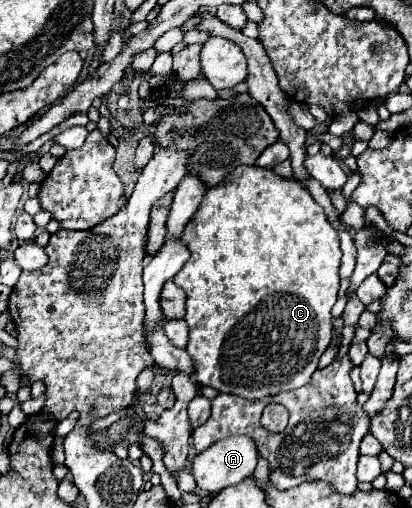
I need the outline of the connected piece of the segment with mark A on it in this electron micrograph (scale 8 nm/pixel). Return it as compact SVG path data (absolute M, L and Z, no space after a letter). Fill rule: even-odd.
M228 436L218 442L214 442L210 448L200 452L192 460L192 474L196 478L196 484L206 492L220 492L226 486L240 484L246 478L252 478L254 468L258 464L258 450L250 436Z

